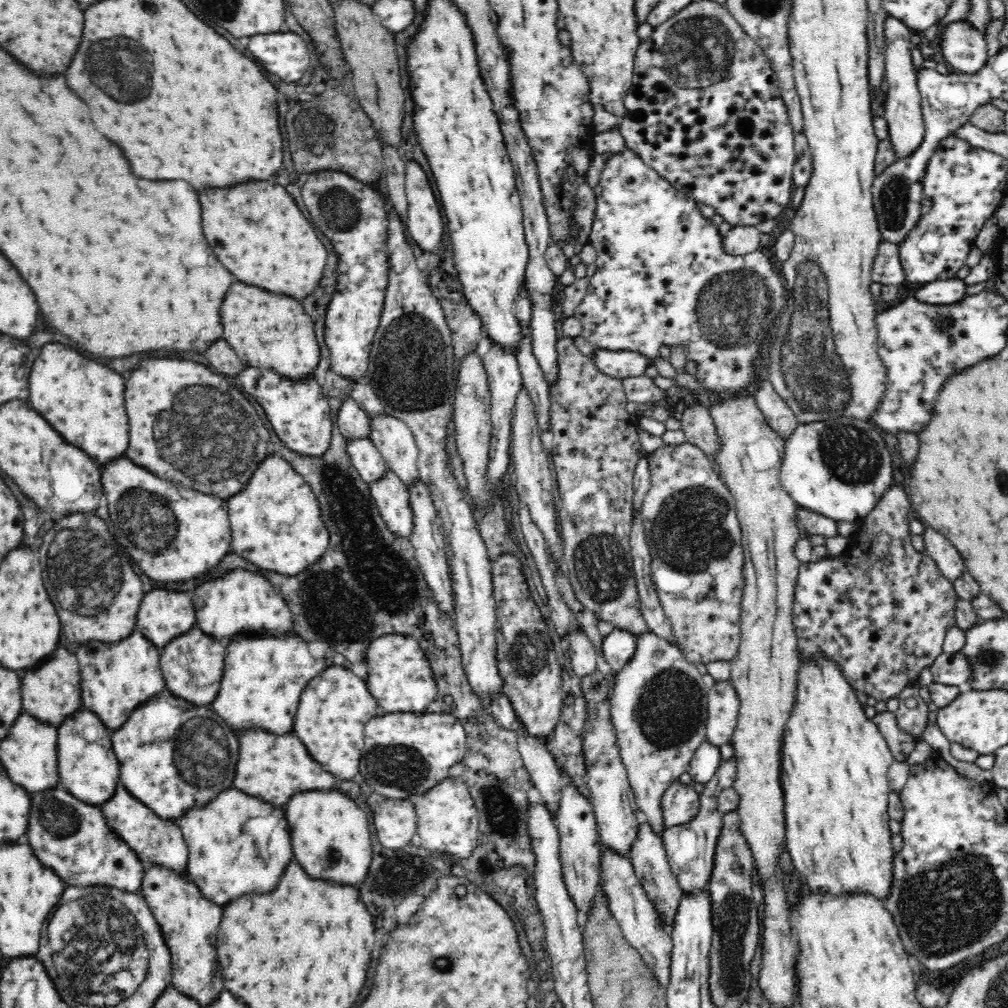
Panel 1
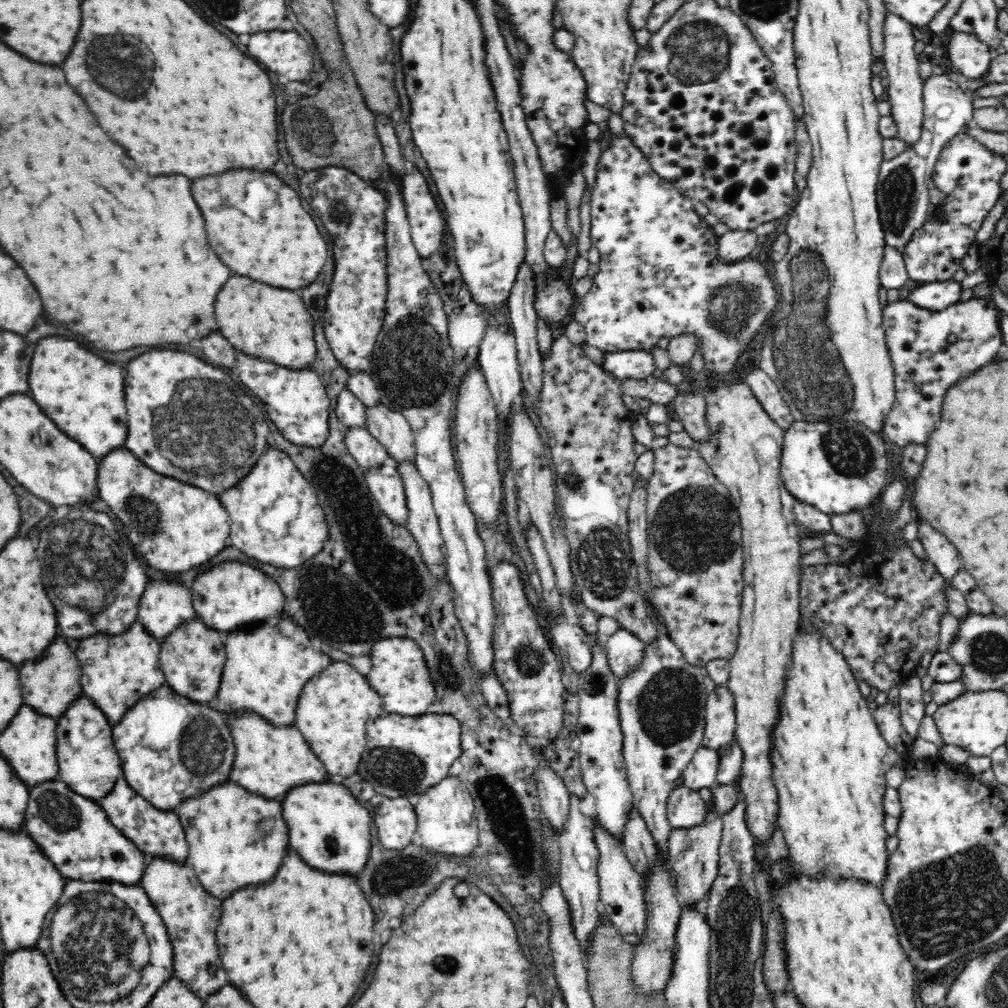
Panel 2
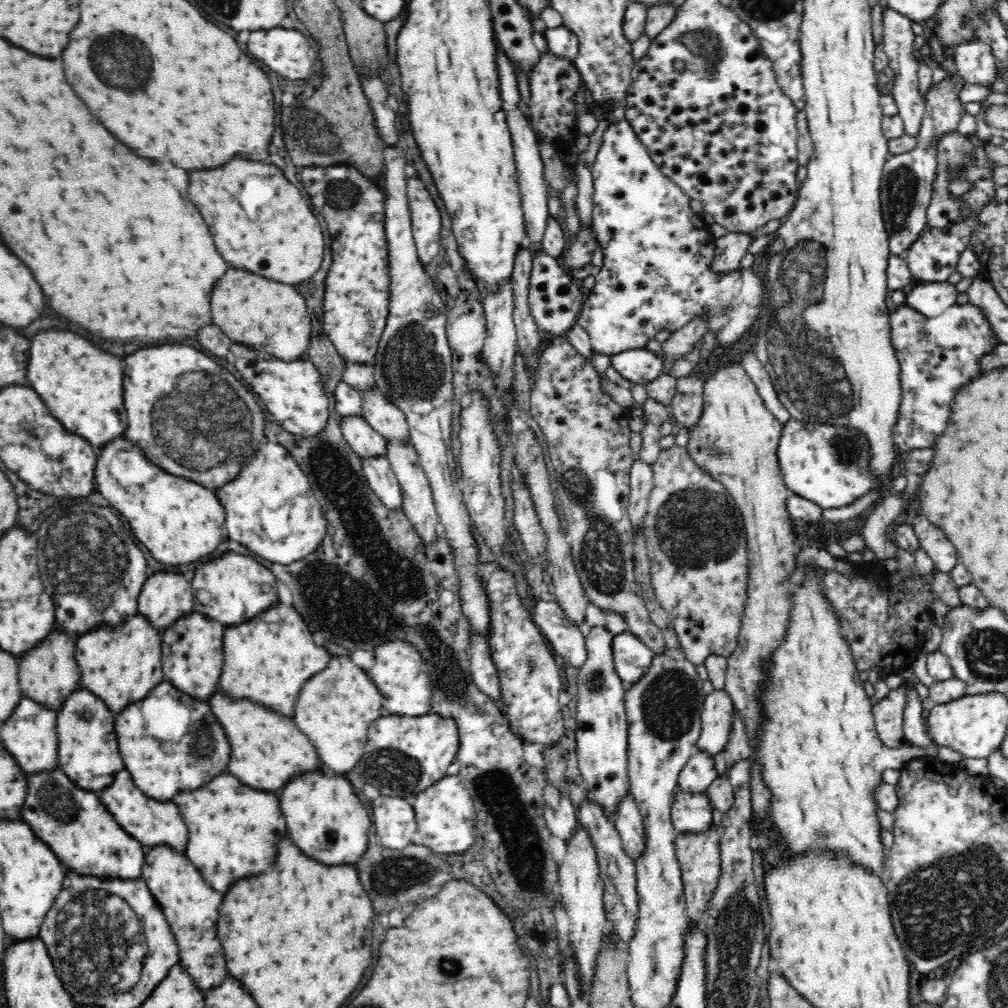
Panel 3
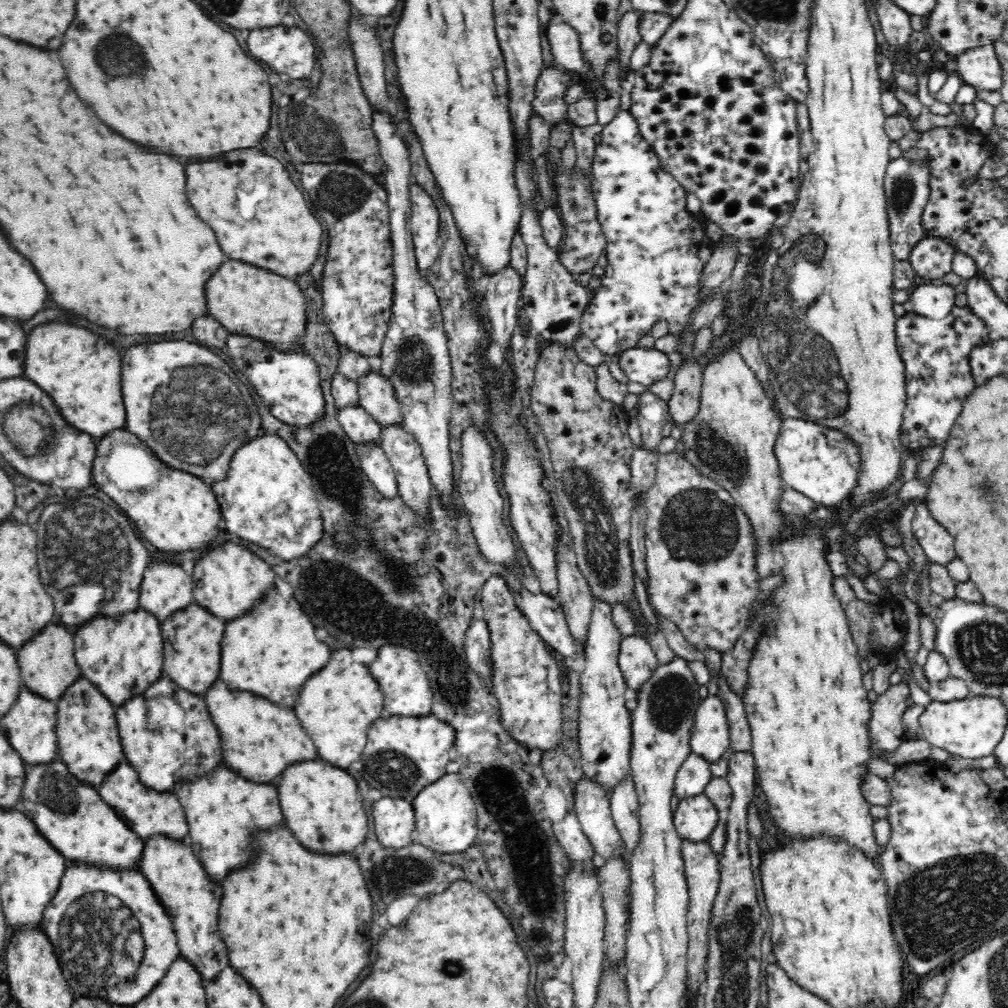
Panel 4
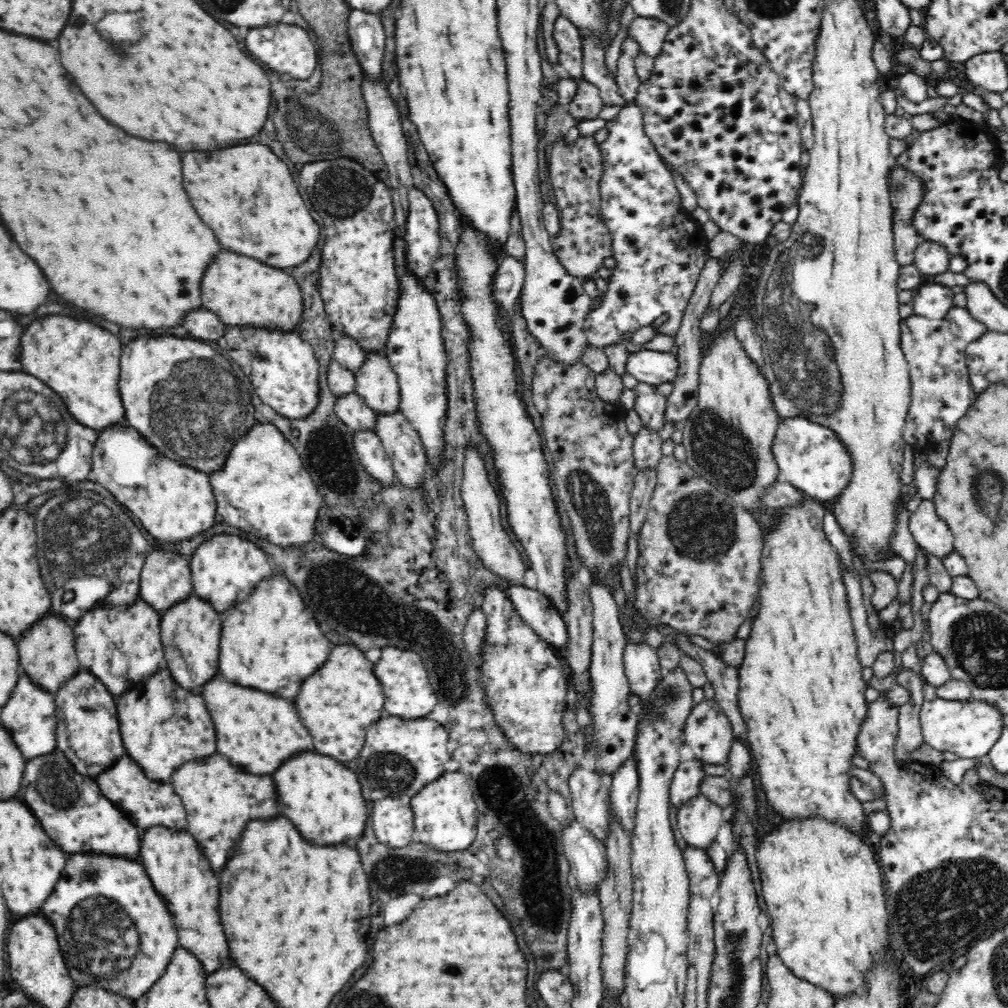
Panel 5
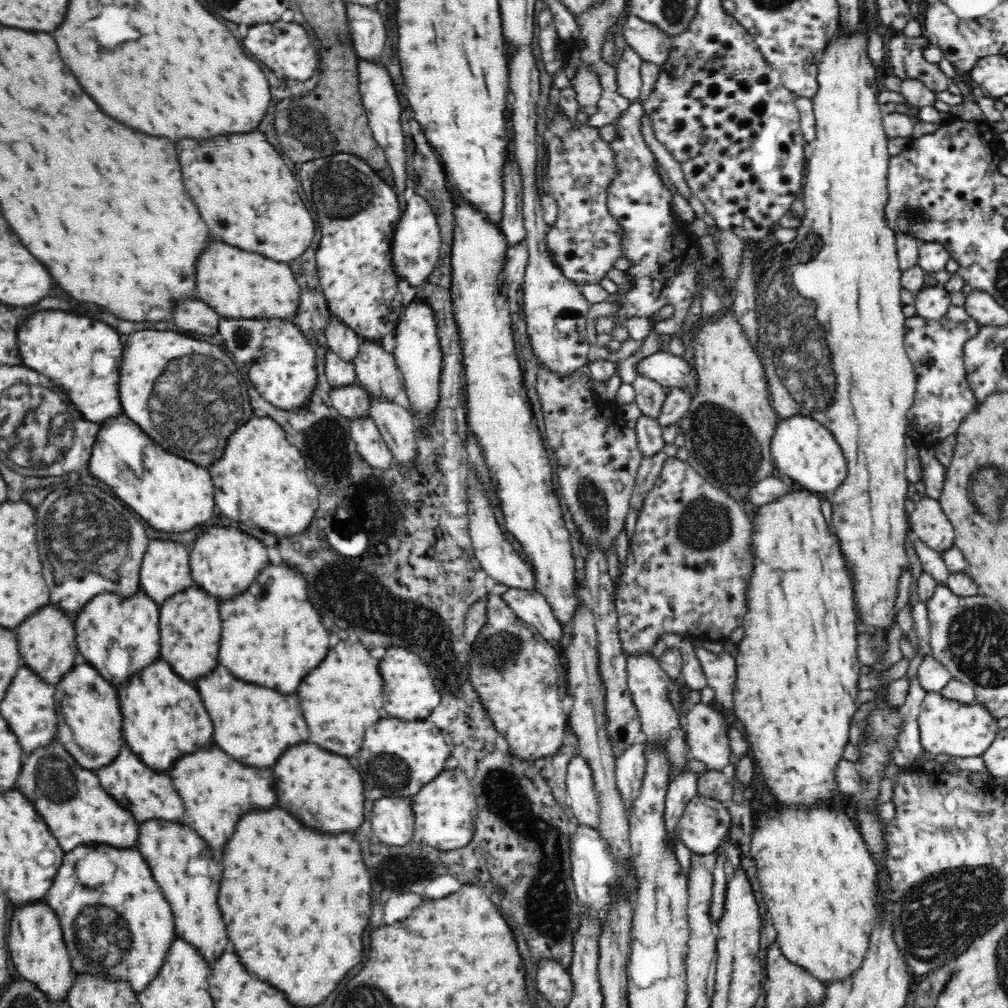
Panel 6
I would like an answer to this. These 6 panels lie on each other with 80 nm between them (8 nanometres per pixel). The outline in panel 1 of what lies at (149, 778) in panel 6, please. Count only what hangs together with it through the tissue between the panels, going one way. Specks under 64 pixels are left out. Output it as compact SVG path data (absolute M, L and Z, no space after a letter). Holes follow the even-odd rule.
M119 781L116 792L109 798L100 810L104 814L106 825L118 834L119 838L128 843L130 849L136 853L136 856L142 864L152 862L154 866L164 866L170 868L178 874L186 872L186 866L189 861L189 850L186 842L182 840L183 834L176 822L164 822L160 820L154 811L150 810L144 803L134 798L124 788L122 781Z

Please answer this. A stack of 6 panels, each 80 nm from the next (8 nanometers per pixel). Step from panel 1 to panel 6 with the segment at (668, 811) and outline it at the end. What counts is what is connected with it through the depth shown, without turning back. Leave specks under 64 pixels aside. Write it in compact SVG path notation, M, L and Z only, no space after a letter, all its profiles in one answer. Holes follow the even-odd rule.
M700 794L688 802L677 827L682 842L696 855L714 853L730 830L731 817L723 803Z

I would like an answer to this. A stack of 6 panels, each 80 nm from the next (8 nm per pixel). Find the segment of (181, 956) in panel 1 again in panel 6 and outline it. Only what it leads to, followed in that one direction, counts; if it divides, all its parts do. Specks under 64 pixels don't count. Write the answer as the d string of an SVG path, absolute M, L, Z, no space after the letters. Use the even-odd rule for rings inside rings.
M154 820L139 825L137 844L144 861L154 874L154 880L158 882L168 904L172 906L177 937L184 939L188 944L194 944L198 952L210 964L214 964L214 960L218 960L224 952L232 950L226 934L226 924L218 908L218 884L222 872L216 874L216 882L212 882L210 888L204 888L204 884L192 884L194 880L186 874L190 858L196 858L206 850L204 840L185 824L181 826L176 822Z

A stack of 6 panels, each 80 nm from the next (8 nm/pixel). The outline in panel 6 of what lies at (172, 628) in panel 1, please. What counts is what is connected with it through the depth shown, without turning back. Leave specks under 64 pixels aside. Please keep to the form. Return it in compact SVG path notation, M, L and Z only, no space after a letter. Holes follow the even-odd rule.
M152 539L144 554L139 574L139 590L144 591L159 607L175 594L183 593L193 586L189 565L189 548L172 540Z

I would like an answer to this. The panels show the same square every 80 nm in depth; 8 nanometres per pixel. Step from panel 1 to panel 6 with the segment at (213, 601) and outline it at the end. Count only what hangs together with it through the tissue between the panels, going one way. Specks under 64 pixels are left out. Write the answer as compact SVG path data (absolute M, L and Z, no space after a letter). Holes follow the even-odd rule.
M212 527L202 531L189 551L189 565L193 586L220 601L246 592L268 565L267 546L234 527Z

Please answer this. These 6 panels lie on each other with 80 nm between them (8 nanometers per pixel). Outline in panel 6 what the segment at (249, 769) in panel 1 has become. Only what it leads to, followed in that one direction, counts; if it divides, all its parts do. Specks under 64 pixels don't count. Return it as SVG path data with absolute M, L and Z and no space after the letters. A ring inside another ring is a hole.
M224 666L193 683L214 724L214 742L234 760L254 768L270 768L290 748L308 742L308 726L296 696L278 694L268 688L236 680Z

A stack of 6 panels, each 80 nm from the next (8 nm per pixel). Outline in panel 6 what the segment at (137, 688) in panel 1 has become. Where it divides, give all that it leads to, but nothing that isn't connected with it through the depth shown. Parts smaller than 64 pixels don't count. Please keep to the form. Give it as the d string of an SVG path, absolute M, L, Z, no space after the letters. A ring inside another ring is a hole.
M144 591L130 598L99 594L73 616L79 661L86 662L114 687L124 685L161 656L160 607Z

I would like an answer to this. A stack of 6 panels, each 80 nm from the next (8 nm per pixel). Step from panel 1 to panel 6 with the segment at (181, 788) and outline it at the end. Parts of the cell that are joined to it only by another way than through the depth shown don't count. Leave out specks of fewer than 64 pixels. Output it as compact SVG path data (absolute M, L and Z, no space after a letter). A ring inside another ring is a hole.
M160 658L117 688L124 743L156 773L167 774L166 770L182 756L194 754L212 742L212 722L192 686Z

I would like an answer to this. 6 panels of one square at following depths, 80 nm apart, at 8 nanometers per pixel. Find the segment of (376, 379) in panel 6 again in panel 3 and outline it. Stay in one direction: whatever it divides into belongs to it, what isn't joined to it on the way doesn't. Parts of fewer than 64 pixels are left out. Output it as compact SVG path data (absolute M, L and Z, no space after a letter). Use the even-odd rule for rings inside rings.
M374 387L362 394L362 416L364 420L382 435L388 443L410 443L409 426L405 414L393 406L382 391Z

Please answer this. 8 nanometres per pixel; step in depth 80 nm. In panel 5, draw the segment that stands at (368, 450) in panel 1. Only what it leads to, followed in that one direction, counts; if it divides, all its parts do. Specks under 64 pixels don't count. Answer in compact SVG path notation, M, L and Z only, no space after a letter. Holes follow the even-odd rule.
M358 393L348 394L344 398L337 398L335 413L348 426L352 436L364 431L376 433L377 416Z

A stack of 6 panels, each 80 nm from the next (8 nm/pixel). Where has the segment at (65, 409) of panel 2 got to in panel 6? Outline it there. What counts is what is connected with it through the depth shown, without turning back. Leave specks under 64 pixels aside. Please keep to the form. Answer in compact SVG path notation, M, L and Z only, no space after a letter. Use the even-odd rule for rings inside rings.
M46 310L34 314L24 322L24 326L20 326L18 348L24 366L48 376L62 390L68 390L68 400L82 419L102 424L122 414L118 398L118 370L124 346L114 328L86 316Z

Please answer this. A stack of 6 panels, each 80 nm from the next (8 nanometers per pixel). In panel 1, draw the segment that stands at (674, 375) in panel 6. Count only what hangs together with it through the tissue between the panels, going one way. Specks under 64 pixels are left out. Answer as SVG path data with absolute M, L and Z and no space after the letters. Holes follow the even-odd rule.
M596 349L592 355L594 365L608 376L623 379L644 375L650 360L638 352Z

